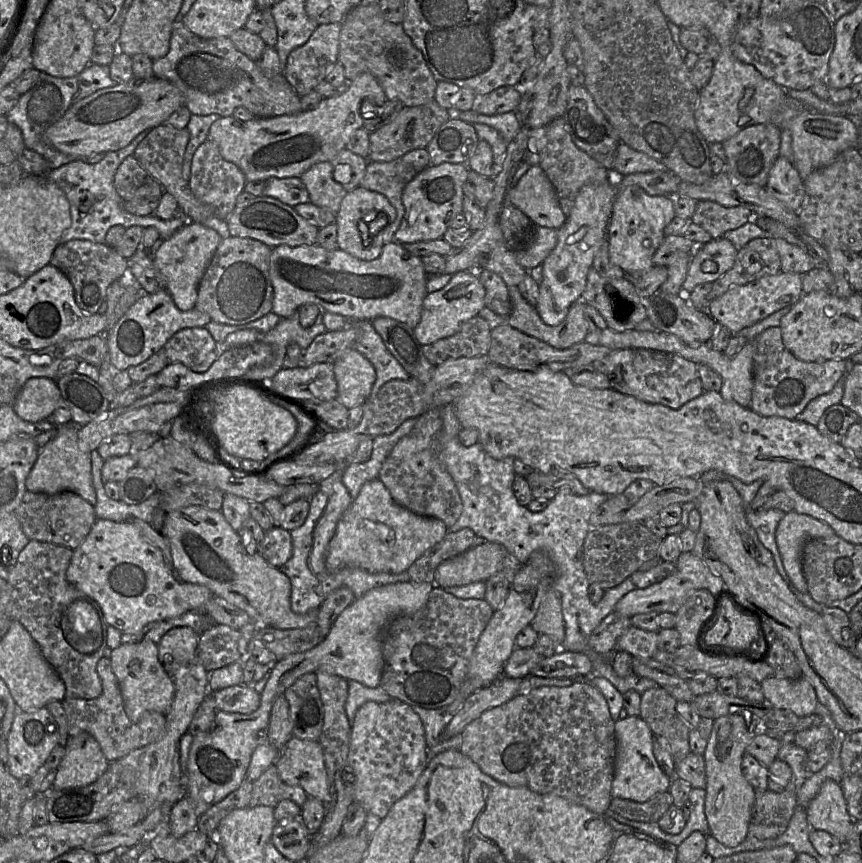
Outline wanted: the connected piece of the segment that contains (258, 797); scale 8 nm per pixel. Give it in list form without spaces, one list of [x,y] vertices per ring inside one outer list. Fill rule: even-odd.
[[[271,765],[253,782],[250,806],[265,805],[274,808],[282,800],[288,799],[302,807],[308,796],[300,786],[284,783],[275,765]]]

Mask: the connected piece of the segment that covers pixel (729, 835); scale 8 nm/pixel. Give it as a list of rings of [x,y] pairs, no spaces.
[[[732,713],[714,720],[704,752],[706,768],[705,816],[709,834],[726,847],[742,843],[748,833],[755,803],[755,789],[742,771],[742,758],[754,736],[762,730],[762,719],[753,713]]]

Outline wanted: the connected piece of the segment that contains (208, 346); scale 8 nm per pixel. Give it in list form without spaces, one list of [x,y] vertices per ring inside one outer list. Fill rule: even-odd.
[[[206,327],[183,328],[143,363],[127,369],[133,383],[144,381],[171,363],[182,363],[195,372],[207,371],[222,352]]]

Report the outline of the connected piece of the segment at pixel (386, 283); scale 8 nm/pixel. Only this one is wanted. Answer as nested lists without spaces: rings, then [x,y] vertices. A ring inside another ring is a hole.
[[[399,242],[386,244],[381,255],[372,261],[360,260],[339,248],[327,250],[317,244],[296,247],[279,245],[272,248],[269,274],[273,286],[272,311],[281,318],[290,317],[303,304],[313,303],[351,320],[372,321],[378,317],[390,317],[414,329],[421,320],[423,301],[428,294],[429,275],[422,257],[414,255]]]

